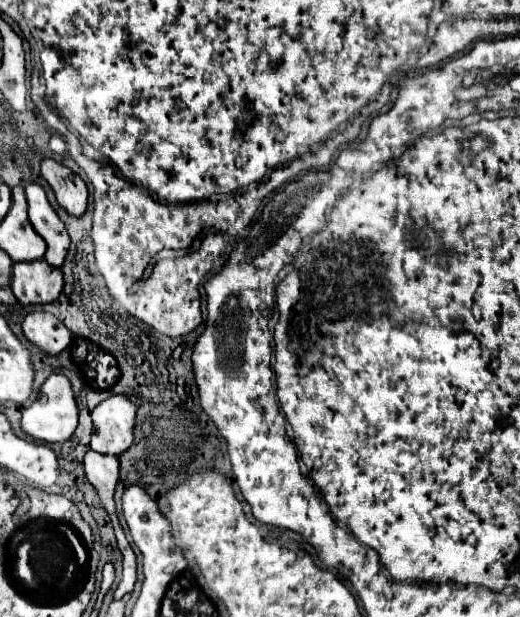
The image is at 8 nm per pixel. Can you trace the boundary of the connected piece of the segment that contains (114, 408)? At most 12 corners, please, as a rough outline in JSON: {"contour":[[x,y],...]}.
{"contour":[[125,394],[93,410],[91,450],[123,454],[135,404]]}

